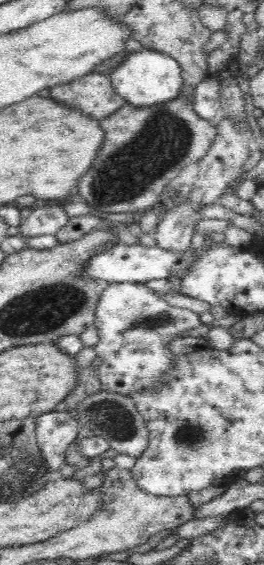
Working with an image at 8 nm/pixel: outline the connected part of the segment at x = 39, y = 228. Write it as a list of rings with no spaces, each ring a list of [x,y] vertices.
[[[48,202],[36,204],[33,212],[21,219],[20,231],[23,236],[56,235],[60,229],[66,227],[68,215],[63,206]]]

